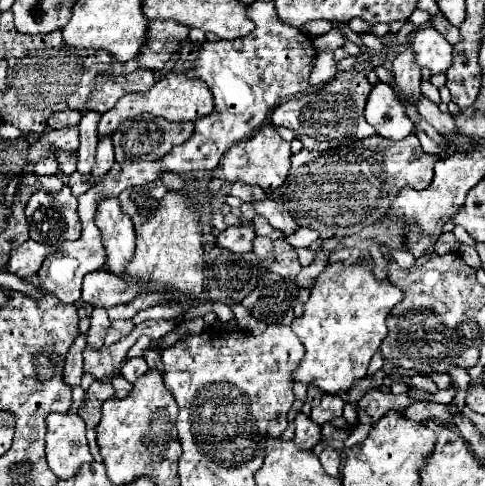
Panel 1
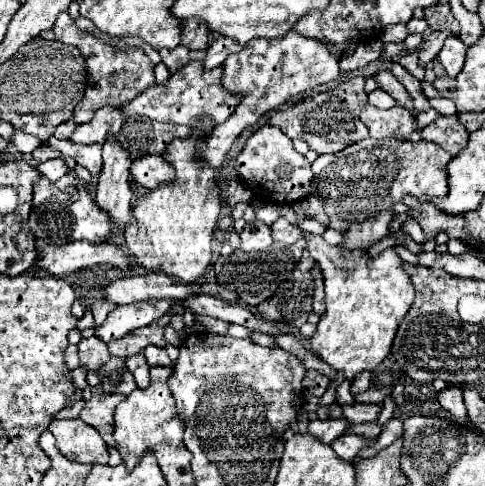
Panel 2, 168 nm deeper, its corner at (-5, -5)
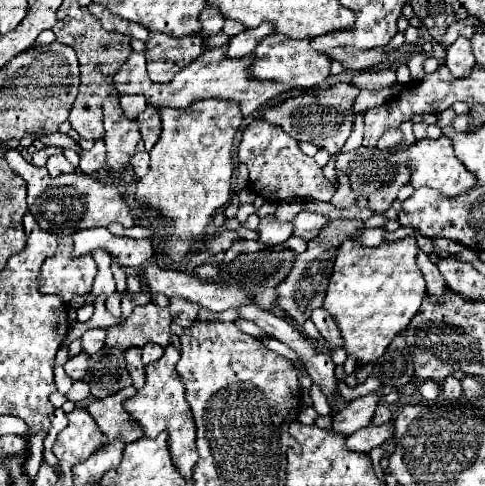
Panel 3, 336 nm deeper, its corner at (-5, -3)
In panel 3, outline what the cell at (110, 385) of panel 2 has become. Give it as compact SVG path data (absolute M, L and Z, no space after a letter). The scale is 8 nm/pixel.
M103 347L99 353L91 355L91 363L83 381L89 383L91 397L97 399L109 397L133 383L125 367L123 351L109 347Z

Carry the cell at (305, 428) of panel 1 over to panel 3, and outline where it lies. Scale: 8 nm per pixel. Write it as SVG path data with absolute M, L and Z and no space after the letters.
M375 393L353 399L349 403L349 407L345 407L343 411L337 411L333 415L331 431L341 433L341 435L351 435L351 433L367 427L371 423L371 419L373 419L377 401L379 401L379 397Z

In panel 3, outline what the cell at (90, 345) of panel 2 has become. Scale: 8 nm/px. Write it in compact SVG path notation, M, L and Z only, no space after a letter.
M81 351L79 355L71 357L71 359L65 363L65 373L67 373L73 381L83 379L85 373L87 373L87 361L89 361L89 355Z

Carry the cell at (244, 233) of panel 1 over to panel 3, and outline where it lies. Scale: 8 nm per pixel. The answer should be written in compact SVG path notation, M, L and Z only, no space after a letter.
M263 217L257 229L257 235L259 235L257 241L263 245L277 245L287 241L291 237L291 231L293 227L289 223L281 223L273 217Z

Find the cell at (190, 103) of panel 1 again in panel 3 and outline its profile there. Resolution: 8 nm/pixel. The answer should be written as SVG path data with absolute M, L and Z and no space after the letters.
M225 47L209 49L209 51L203 51L203 55L197 61L193 61L191 65L181 69L171 83L163 85L163 83L155 83L147 77L147 61L145 61L143 53L133 53L125 61L121 71L115 75L115 83L123 83L121 85L123 95L133 95L133 93L143 95L147 99L147 103L155 109L163 109L163 107L185 109L193 101L217 97L217 99L225 99L225 101L235 101L241 107L243 117L249 117L253 111L259 109L259 105L265 105L275 95L291 89L291 85L283 85L283 83L259 83L259 81L249 79L247 65L251 65L251 59L253 59L251 55L241 57L241 59L229 59L225 55Z

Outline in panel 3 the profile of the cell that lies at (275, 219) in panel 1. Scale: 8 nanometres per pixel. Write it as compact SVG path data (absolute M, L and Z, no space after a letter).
M413 235L373 249L365 249L355 241L345 241L337 249L337 263L323 307L333 315L341 331L345 353L357 359L359 365L375 363L419 311L427 289L415 263L417 251L419 247Z

